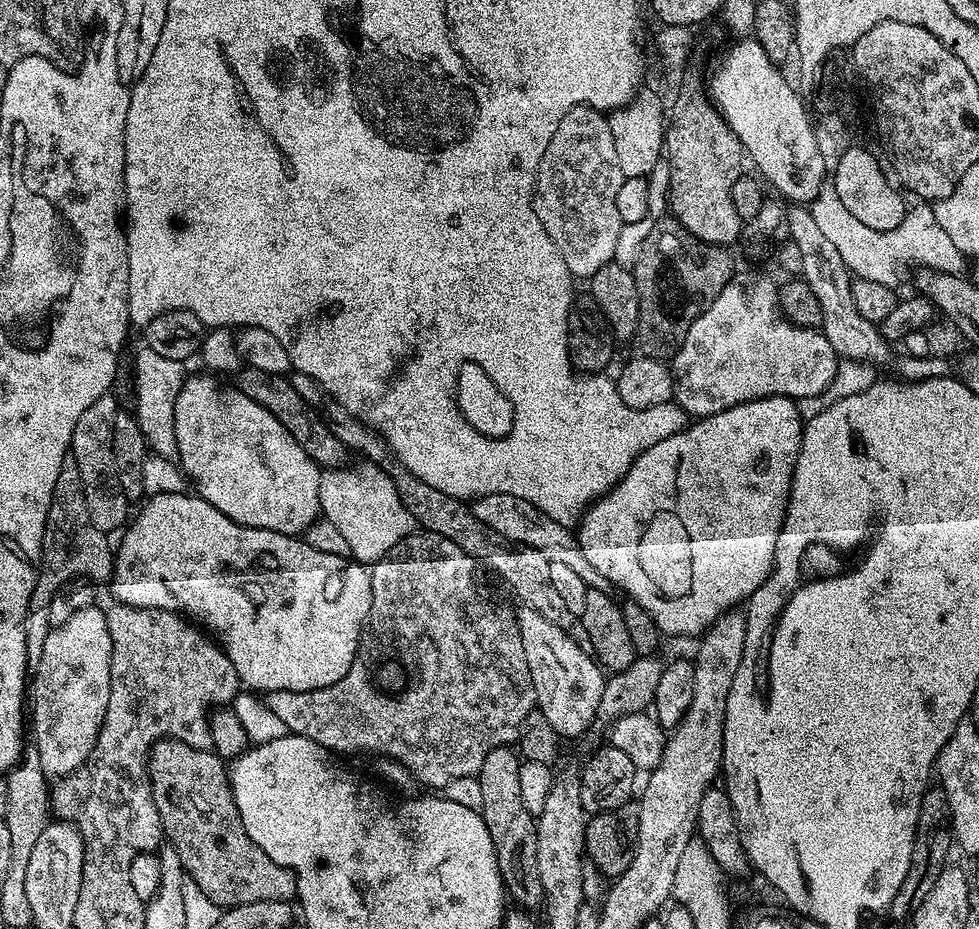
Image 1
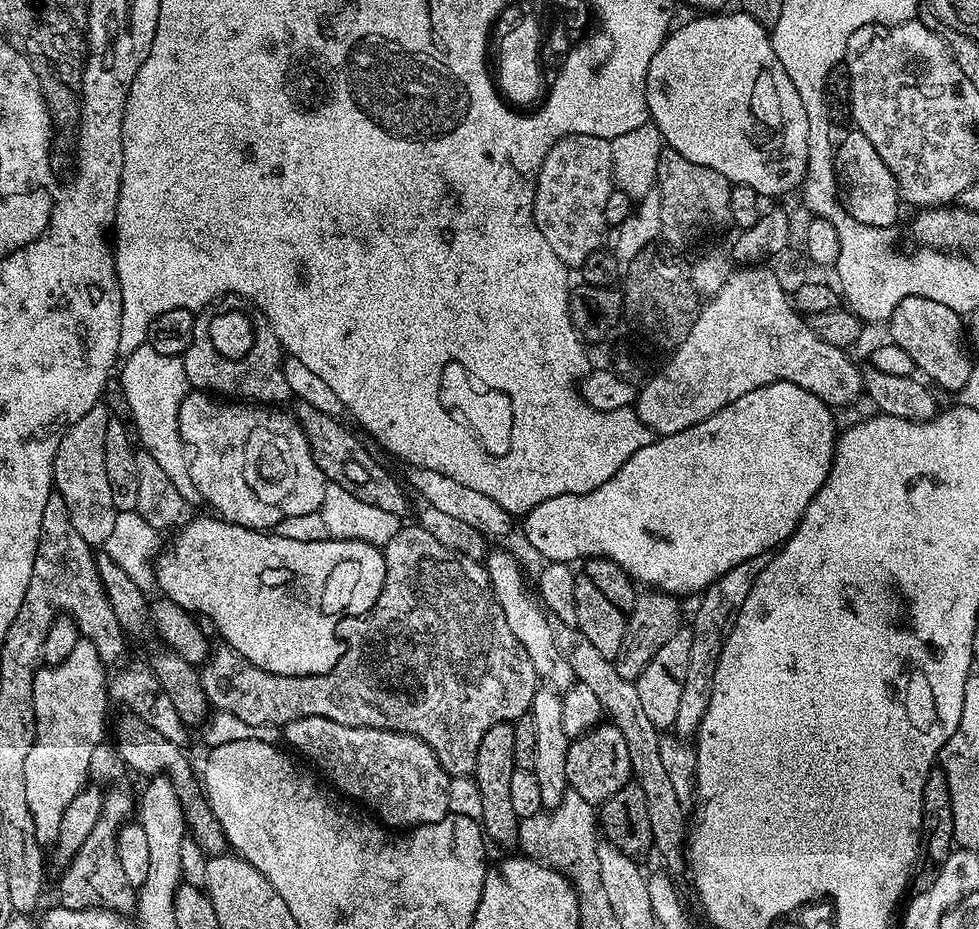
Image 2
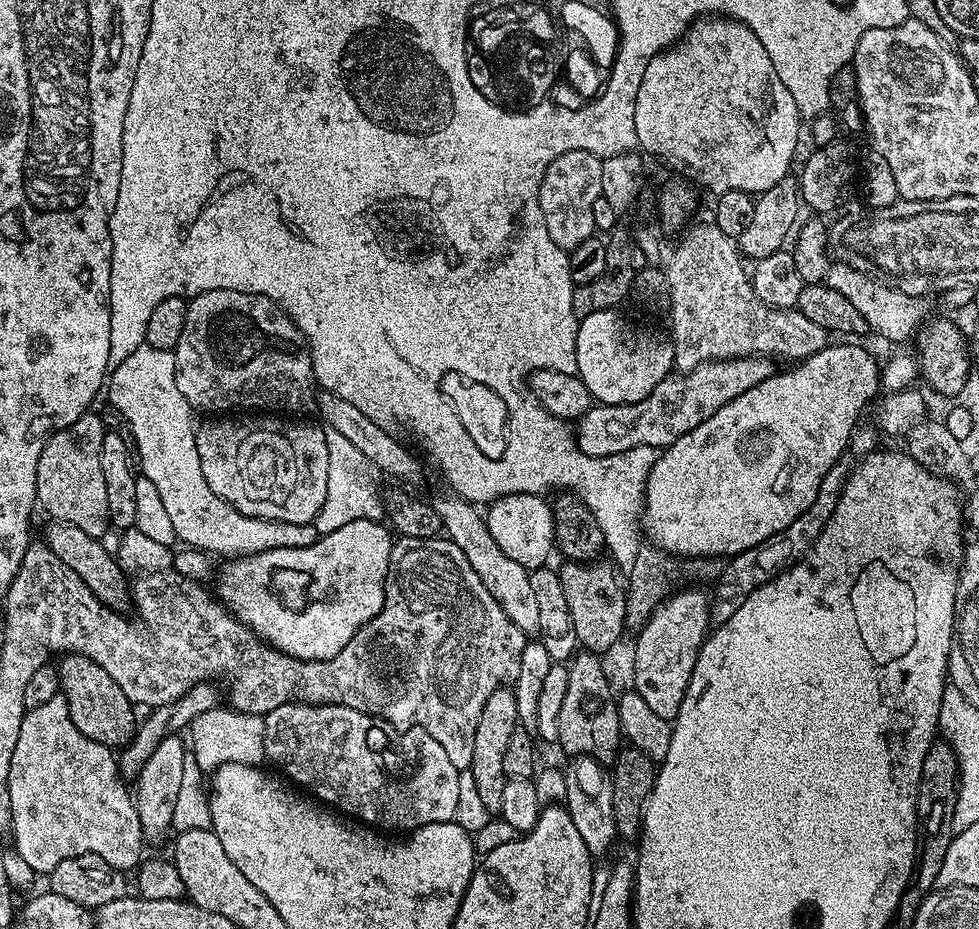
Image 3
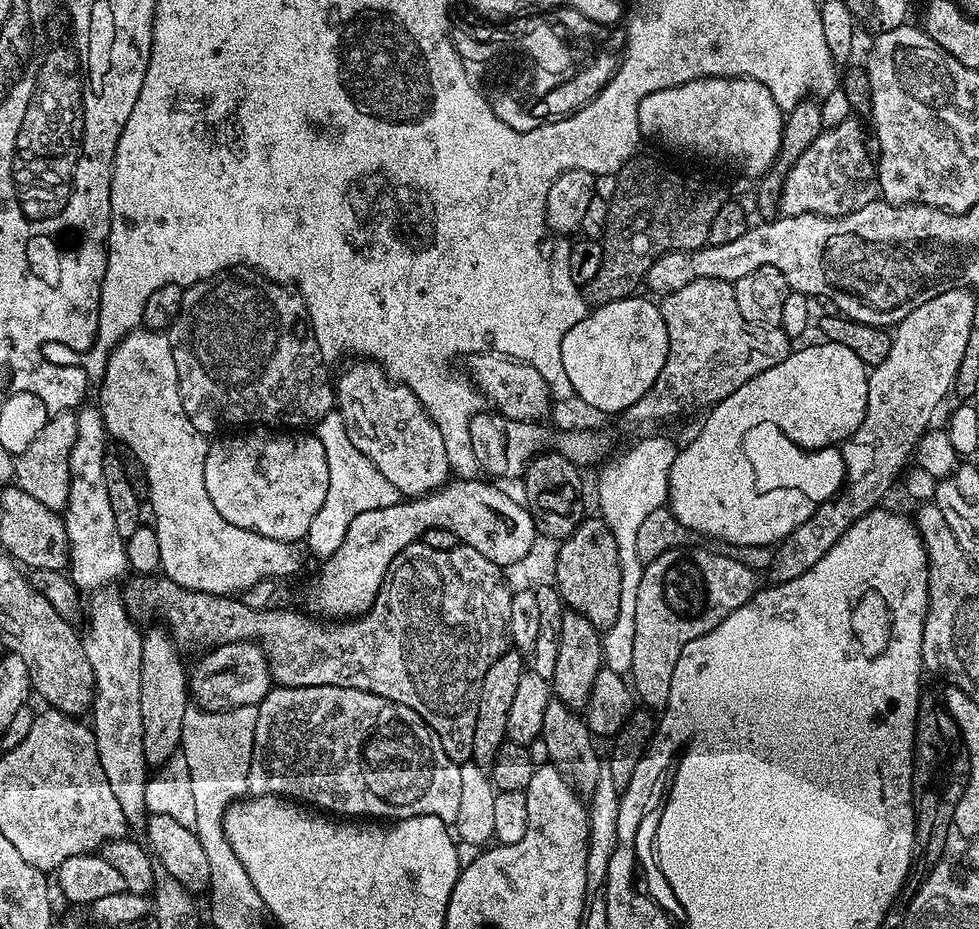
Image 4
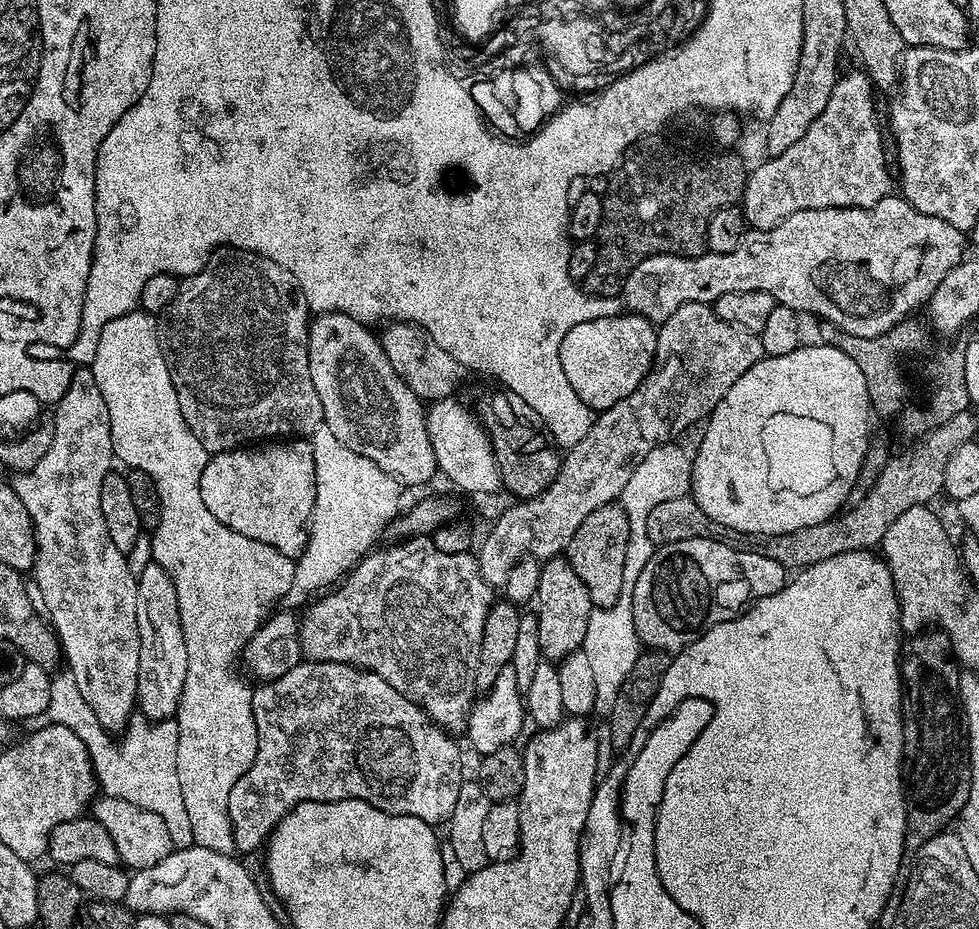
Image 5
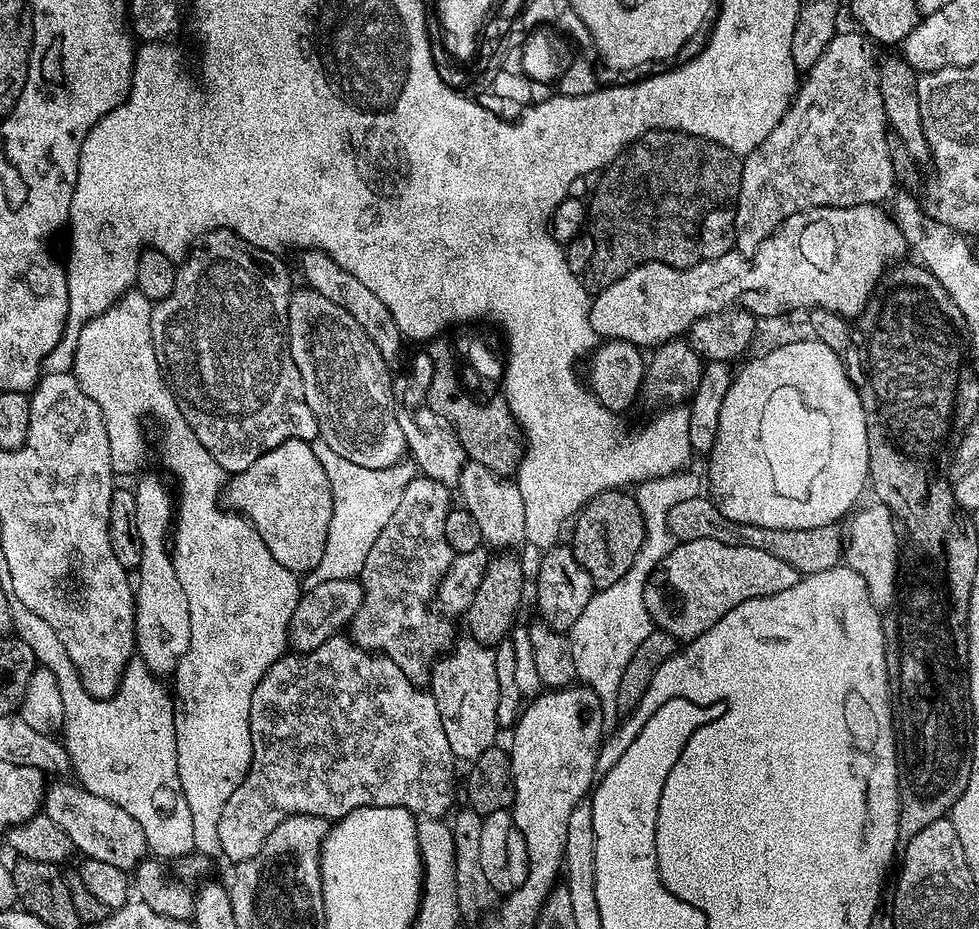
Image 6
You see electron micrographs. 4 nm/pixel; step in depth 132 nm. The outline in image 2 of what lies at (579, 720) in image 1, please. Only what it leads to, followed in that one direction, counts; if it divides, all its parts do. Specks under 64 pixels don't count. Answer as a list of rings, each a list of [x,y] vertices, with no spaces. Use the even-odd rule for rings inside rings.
[[[489,551],[486,556],[488,581],[492,584],[492,593],[502,606],[502,614],[518,642],[522,642],[522,650],[530,654],[530,662],[534,662],[537,677],[547,687],[555,690],[567,690],[572,687],[576,676],[567,659],[558,650],[554,642],[554,634],[549,624],[549,617],[534,599],[531,591],[524,592],[524,576],[520,573],[520,564],[508,552]]]

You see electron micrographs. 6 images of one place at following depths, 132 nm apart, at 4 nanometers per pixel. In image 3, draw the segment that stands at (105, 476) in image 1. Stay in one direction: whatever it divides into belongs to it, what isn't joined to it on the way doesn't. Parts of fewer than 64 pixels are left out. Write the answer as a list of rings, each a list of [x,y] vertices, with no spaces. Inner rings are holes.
[[[89,410],[70,426],[58,430],[46,442],[42,450],[42,458],[38,458],[38,474],[36,475],[36,503],[41,509],[52,515],[53,521],[70,526],[78,526],[85,534],[97,538],[107,537],[110,532],[108,507],[106,506],[106,482],[102,478],[102,438],[106,425]]]

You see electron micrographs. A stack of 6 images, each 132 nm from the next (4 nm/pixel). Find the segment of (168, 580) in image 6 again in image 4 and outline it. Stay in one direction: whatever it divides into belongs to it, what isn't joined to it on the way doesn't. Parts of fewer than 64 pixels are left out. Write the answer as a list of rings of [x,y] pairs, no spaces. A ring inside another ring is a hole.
[[[152,628],[143,633],[140,682],[144,756],[149,767],[159,768],[179,751],[182,719],[190,706],[187,671],[176,654],[178,645],[167,631]]]

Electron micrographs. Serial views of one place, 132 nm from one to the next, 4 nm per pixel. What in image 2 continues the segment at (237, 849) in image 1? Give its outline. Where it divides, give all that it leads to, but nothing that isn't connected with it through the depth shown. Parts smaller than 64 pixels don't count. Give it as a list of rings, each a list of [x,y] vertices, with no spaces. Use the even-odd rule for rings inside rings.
[[[124,714],[120,725],[116,728],[116,740],[114,747],[120,754],[120,759],[128,768],[133,768],[143,778],[154,776],[168,777],[183,804],[184,821],[191,839],[199,844],[201,851],[205,854],[220,854],[225,851],[226,841],[222,826],[214,818],[207,799],[202,795],[201,789],[192,781],[192,764],[184,757],[185,749],[181,745],[170,742],[166,734],[162,734],[154,726],[142,722],[142,718],[131,714]]]

